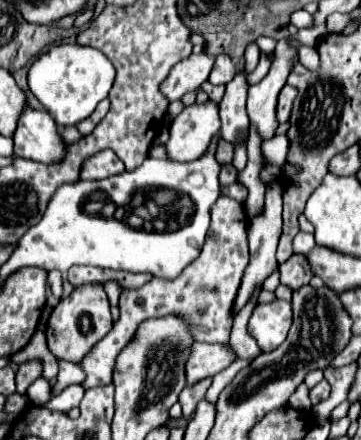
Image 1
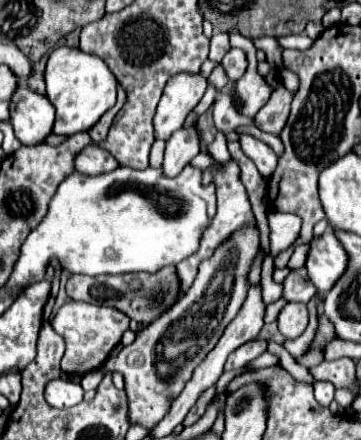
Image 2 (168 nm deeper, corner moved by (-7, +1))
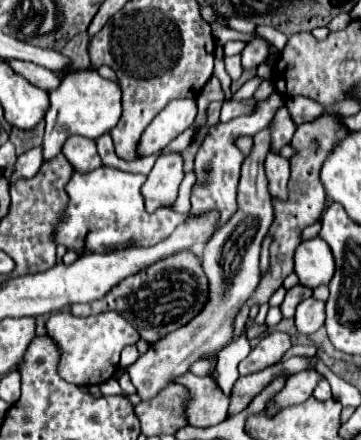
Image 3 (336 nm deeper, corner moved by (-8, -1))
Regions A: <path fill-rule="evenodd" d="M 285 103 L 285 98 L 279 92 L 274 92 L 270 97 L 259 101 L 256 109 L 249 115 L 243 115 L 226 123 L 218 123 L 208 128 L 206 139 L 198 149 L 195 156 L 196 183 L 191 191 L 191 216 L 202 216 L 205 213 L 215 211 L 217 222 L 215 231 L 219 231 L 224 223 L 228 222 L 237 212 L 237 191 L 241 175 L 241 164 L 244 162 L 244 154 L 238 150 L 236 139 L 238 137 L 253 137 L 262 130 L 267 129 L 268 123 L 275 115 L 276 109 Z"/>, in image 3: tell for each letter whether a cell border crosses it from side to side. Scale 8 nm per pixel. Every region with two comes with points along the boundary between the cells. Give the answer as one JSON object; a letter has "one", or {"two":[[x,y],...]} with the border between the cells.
{"A":"one"}

